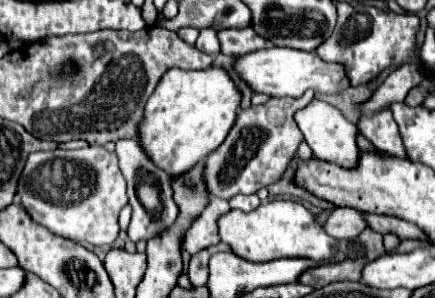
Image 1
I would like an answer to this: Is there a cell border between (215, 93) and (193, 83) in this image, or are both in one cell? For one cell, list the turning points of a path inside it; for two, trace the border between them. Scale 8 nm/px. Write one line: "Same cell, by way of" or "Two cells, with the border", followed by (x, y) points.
Same cell, by way of (204, 89)

